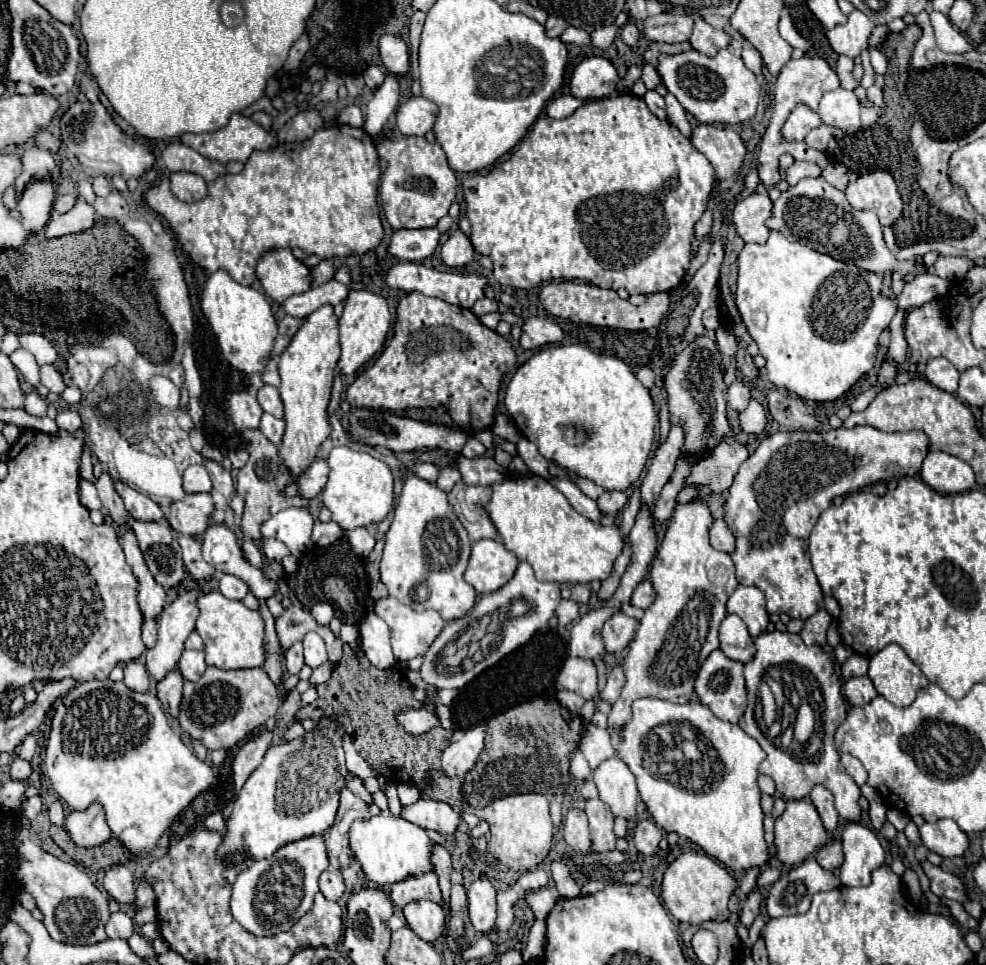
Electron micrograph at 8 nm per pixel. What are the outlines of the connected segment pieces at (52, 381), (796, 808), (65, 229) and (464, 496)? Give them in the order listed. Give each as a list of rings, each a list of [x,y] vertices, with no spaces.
[[[44,365],[44,367],[42,367],[42,373],[44,373],[44,385],[46,385],[50,391],[60,393],[60,391],[66,387],[64,381],[62,381],[62,377],[60,377],[60,373],[58,373],[52,365]]]
[[[806,799],[800,801],[788,801],[784,815],[776,821],[776,857],[784,865],[798,865],[804,859],[808,859],[814,851],[818,851],[822,845],[826,845],[828,835],[826,829],[818,817],[818,811],[814,805]]]
[[[78,201],[68,213],[62,213],[62,215],[52,215],[50,221],[46,223],[44,227],[44,233],[48,239],[52,237],[64,237],[64,235],[70,235],[70,233],[80,233],[80,231],[86,231],[94,225],[94,207],[88,205],[86,201]]]
[[[458,481],[452,491],[448,491],[448,503],[452,505],[456,517],[468,531],[470,541],[480,541],[484,537],[496,539],[496,527],[492,525],[486,503],[490,501],[492,489],[486,485],[466,485],[464,481]]]

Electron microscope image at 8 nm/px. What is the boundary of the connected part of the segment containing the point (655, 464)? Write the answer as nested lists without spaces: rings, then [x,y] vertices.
[[[672,425],[666,443],[662,443],[652,457],[652,463],[642,479],[642,503],[656,503],[656,497],[660,495],[662,487],[668,483],[676,459],[680,457],[680,451],[684,447],[684,427]]]

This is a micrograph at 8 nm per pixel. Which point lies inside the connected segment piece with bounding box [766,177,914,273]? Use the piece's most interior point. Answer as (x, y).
(831, 226)

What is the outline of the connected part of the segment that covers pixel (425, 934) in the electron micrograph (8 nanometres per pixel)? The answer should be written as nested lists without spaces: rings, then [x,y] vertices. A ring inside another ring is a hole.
[[[410,901],[404,907],[404,917],[408,927],[428,943],[436,943],[446,931],[446,915],[434,901]]]

